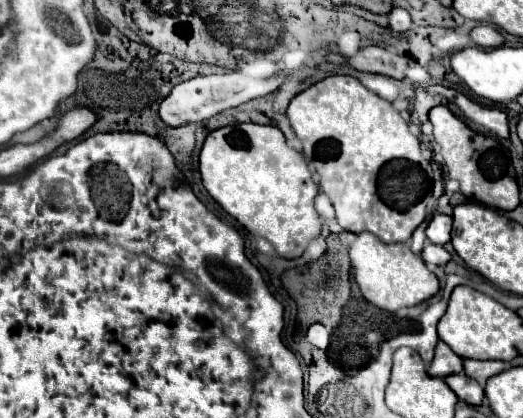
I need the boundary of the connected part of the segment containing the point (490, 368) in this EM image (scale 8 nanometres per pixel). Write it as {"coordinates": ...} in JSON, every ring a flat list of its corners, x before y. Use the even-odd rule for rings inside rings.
{"coordinates":[[465,360,463,362,465,364,465,374,467,376,471,376,471,378,475,378,477,382,485,382,487,378,491,378,491,376,495,376,495,374,499,374,499,372,503,372,507,366,505,366,505,362,495,362,495,360,491,360,491,362,481,362,481,360]]}

